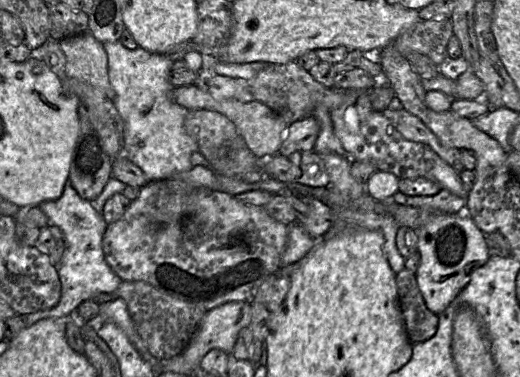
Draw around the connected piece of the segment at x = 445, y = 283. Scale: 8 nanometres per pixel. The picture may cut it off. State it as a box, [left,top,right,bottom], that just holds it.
[383,199,490,315]

